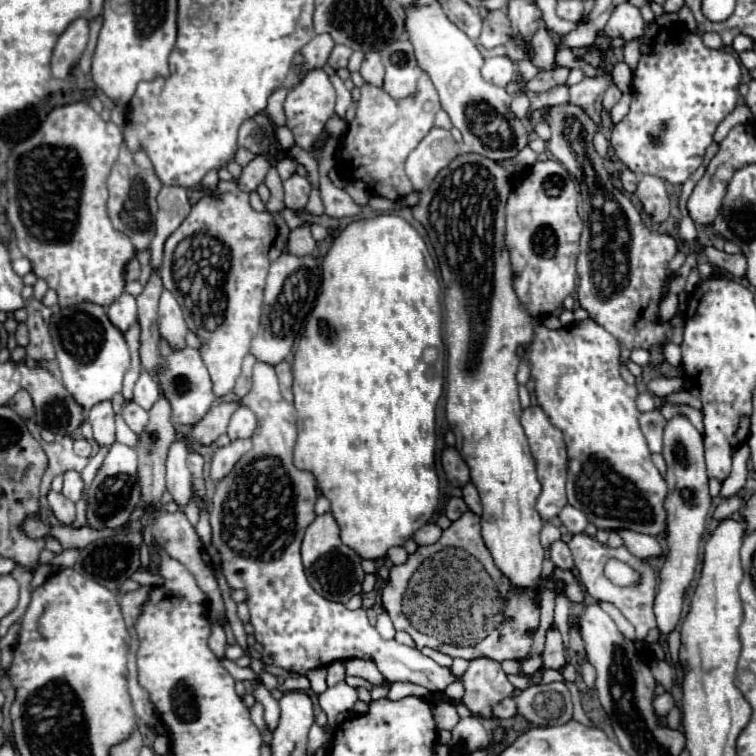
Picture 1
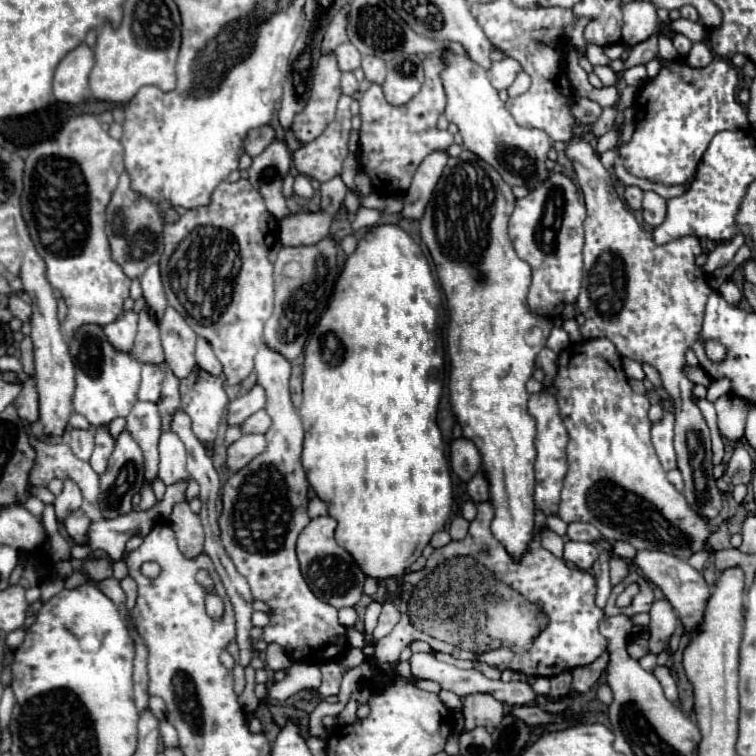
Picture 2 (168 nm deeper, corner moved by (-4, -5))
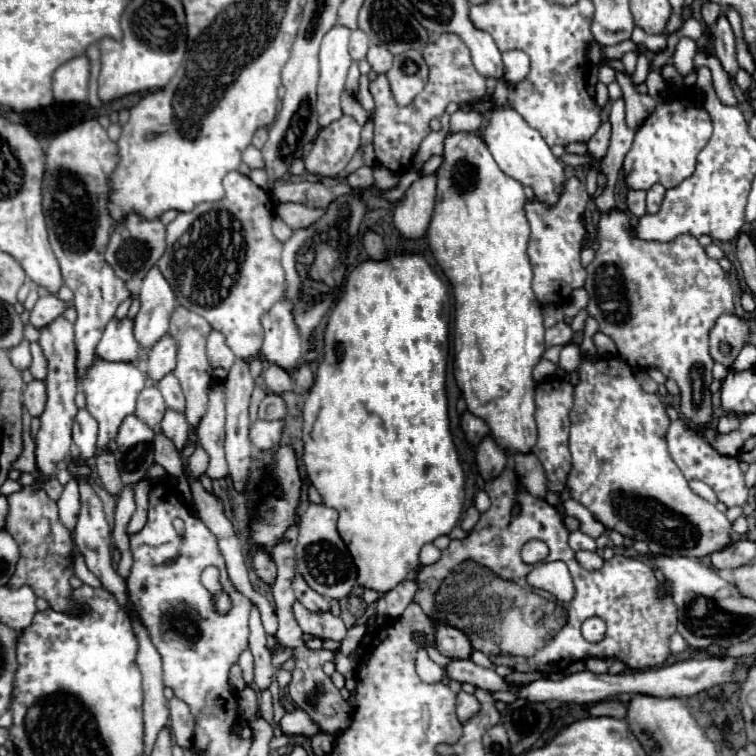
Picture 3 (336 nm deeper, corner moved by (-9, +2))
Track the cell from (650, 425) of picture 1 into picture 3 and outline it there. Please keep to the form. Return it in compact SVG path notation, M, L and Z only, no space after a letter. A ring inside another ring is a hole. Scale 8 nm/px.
M683 420L671 422L669 432L667 432L667 446L669 446L671 458L681 468L681 472L687 480L701 480L707 486L711 486L715 490L717 498L725 506L737 506L737 504L747 502L749 488L745 486L743 472L739 468L739 460L733 456L723 456L715 448L711 448L705 440L699 440L699 436L695 436L695 432L691 428L687 428L687 424Z

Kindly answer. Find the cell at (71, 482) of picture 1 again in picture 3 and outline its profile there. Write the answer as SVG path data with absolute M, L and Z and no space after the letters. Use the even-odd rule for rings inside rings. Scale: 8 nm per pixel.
M71 480L61 498L57 500L57 506L59 506L59 520L63 522L63 526L67 530L75 530L75 524L77 524L77 516L79 516L79 488L77 488L77 480Z

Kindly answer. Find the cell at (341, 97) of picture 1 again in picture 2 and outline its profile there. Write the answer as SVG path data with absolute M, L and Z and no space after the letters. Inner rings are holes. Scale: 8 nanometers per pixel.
M342 95L338 101L338 111L336 119L326 127L326 131L310 141L292 151L294 167L308 175L318 179L320 183L340 175L342 171L342 161L348 153L348 135L352 129L352 115L350 115L350 95Z

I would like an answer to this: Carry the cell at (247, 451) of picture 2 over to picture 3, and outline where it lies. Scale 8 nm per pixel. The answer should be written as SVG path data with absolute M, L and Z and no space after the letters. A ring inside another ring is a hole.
M257 420L251 424L251 442L259 448L259 450L271 450L277 448L281 442L281 434L283 434L283 420L273 420L273 422L265 422L265 420Z

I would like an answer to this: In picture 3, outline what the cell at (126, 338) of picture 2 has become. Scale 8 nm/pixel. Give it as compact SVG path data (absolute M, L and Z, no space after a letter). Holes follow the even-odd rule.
M129 318L111 320L97 346L97 354L107 362L135 362L139 344L135 344L133 322Z

